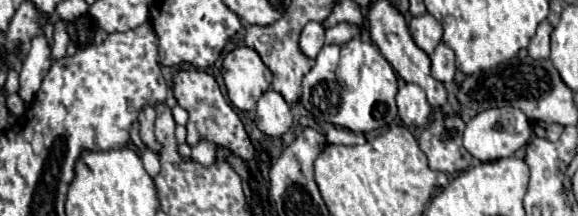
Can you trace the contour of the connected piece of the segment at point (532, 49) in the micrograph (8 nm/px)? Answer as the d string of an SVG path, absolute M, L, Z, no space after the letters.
M545 19L539 27L537 27L537 33L535 37L531 39L529 43L529 55L533 59L547 59L549 57L549 35L553 31L553 23L549 19Z

